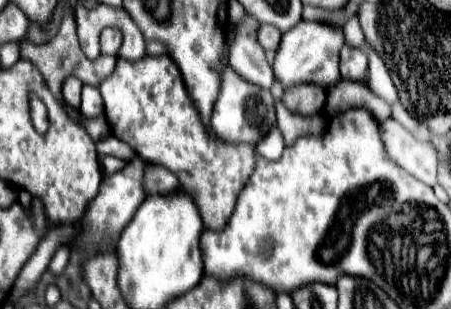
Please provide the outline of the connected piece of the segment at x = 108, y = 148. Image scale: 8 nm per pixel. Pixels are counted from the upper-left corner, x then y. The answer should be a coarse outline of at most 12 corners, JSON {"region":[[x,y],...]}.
{"region":[[115,137],[95,145],[99,155],[131,157],[131,147]]}

